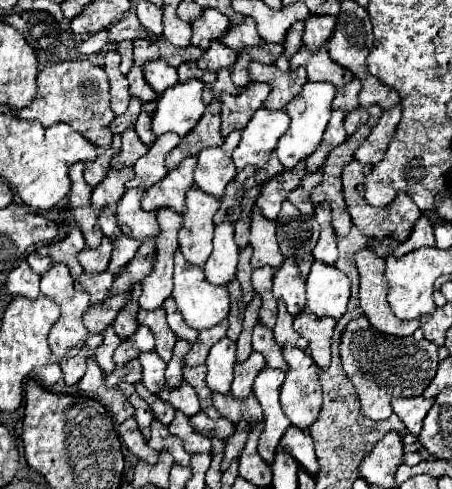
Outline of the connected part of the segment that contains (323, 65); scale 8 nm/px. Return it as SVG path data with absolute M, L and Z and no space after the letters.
M306 45L300 47L290 59L290 67L296 69L300 65L306 67L310 81L328 81L332 85L346 85L354 77L350 71L334 63L324 47L316 51L310 51Z

